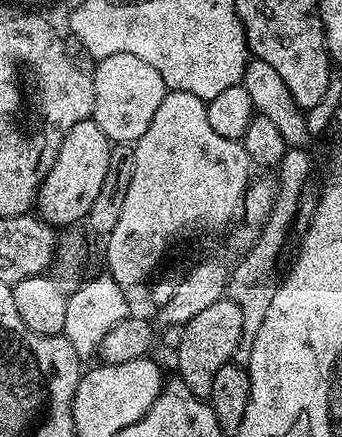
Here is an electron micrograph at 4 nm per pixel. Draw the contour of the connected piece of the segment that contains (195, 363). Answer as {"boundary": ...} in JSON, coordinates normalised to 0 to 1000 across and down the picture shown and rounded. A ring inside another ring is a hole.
{"boundary":[[[670,684],[620,693],[620,703],[550,730],[550,739],[538,744],[526,794],[515,805],[515,819],[520,819],[515,854],[538,876],[550,876],[550,895],[561,895],[594,913],[611,911],[620,867],[632,867],[632,849],[681,828],[684,805],[705,773],[708,707]]]}

